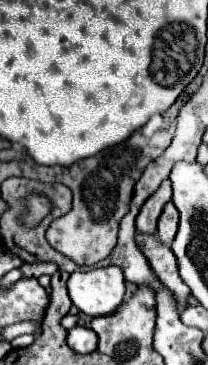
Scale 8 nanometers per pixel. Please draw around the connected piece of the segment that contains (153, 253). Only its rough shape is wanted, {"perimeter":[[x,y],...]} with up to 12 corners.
{"perimeter":[[136,232],[136,244],[160,282],[186,308],[190,290],[174,252],[154,234]]}

